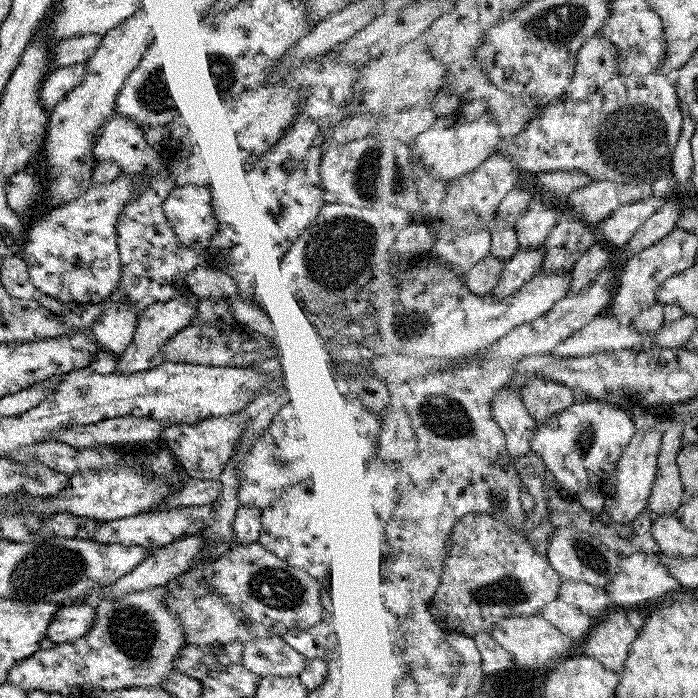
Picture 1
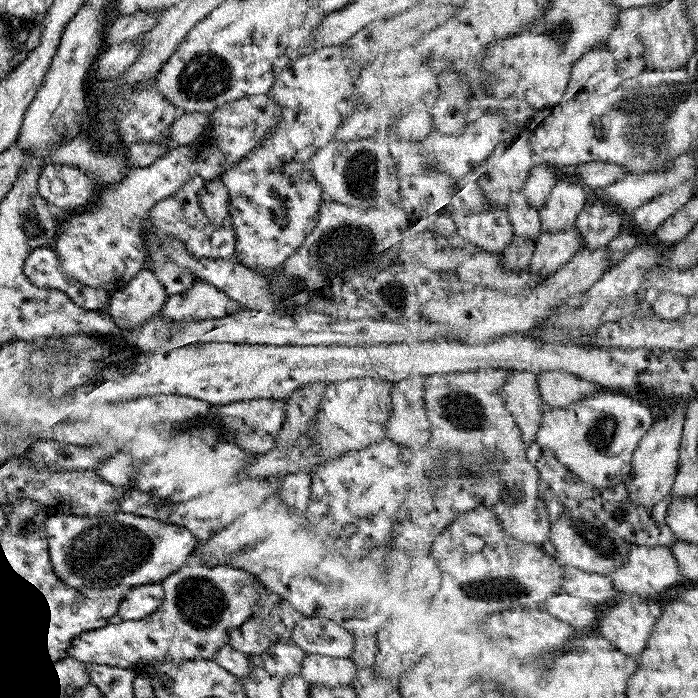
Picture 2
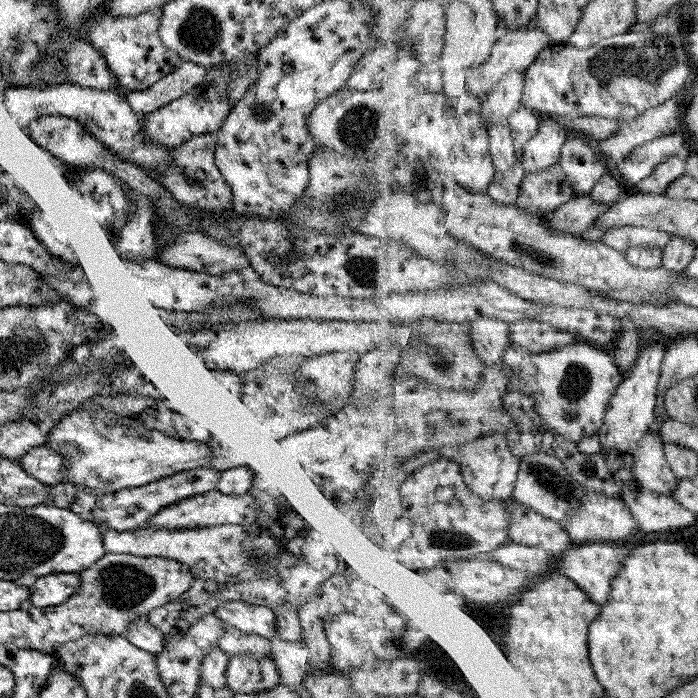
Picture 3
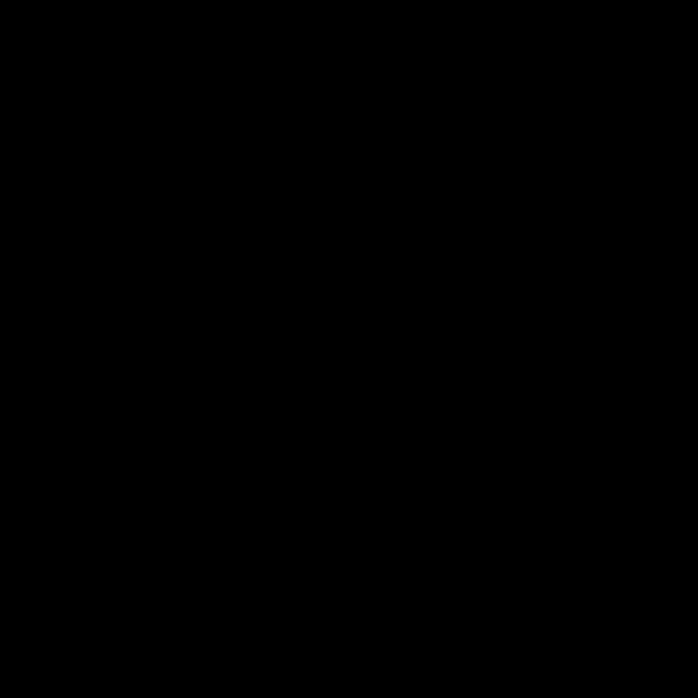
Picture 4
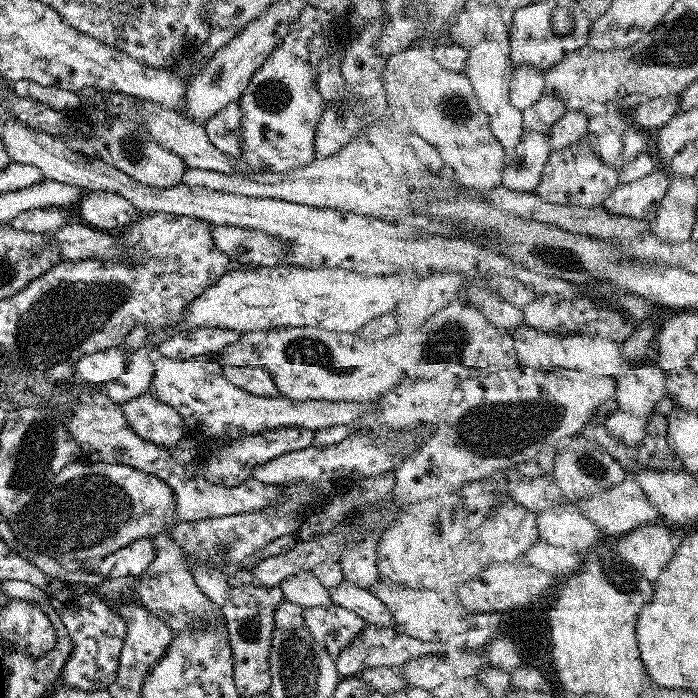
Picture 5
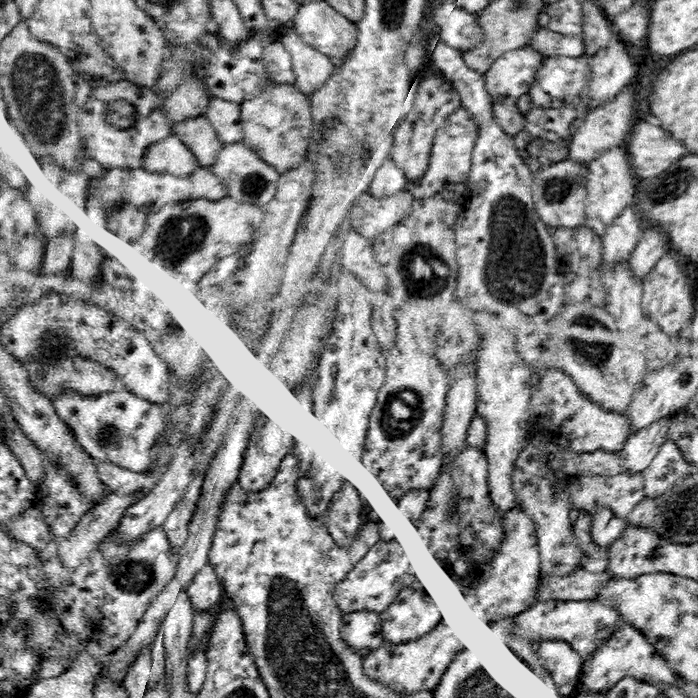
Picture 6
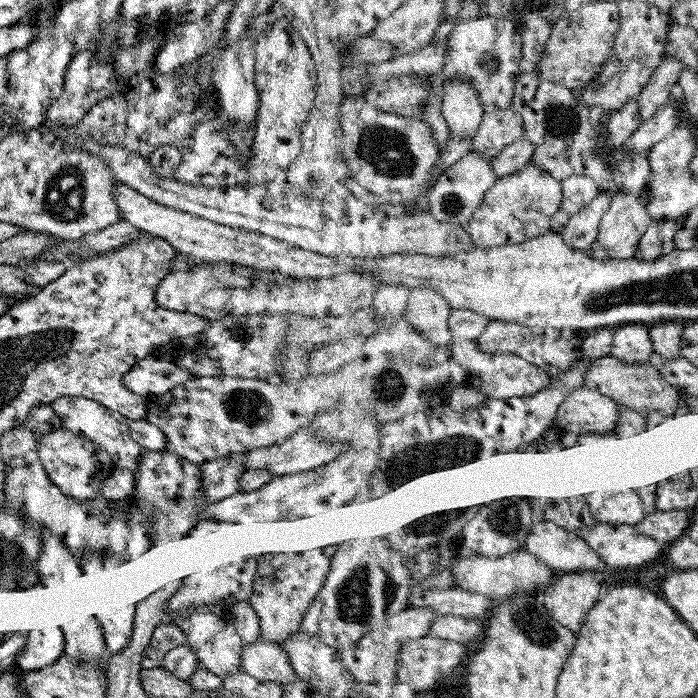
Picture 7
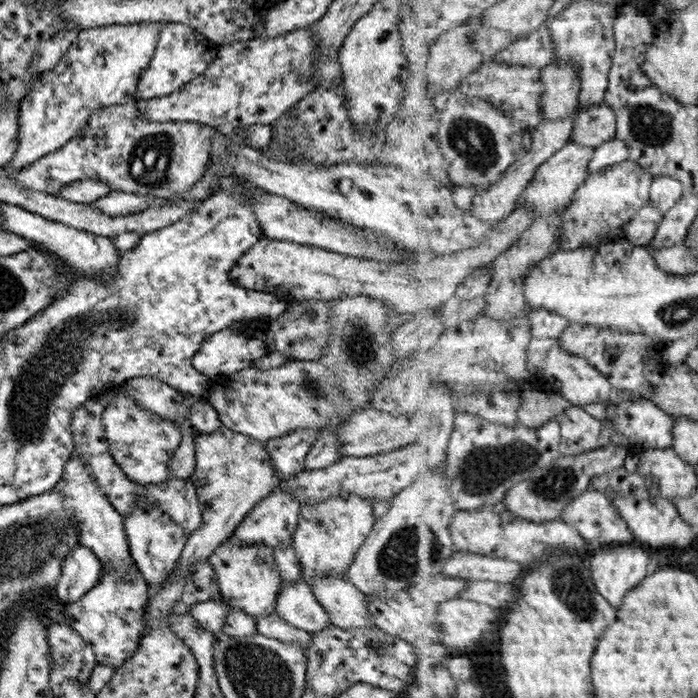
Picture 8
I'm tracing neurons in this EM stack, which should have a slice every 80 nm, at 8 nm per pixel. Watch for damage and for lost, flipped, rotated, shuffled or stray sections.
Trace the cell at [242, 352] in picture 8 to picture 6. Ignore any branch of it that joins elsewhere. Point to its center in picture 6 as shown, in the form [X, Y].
[346, 518]

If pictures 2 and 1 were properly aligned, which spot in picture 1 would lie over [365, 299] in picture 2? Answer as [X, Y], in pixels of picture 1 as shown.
[339, 312]

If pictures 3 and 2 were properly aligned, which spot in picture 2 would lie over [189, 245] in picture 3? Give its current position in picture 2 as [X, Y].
[194, 290]

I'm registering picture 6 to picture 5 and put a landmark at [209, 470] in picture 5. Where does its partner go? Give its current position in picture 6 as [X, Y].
[490, 557]

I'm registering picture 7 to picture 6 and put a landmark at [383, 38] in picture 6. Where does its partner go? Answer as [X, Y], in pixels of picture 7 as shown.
[624, 291]

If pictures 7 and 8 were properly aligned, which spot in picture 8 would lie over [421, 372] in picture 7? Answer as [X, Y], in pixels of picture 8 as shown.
[492, 371]

